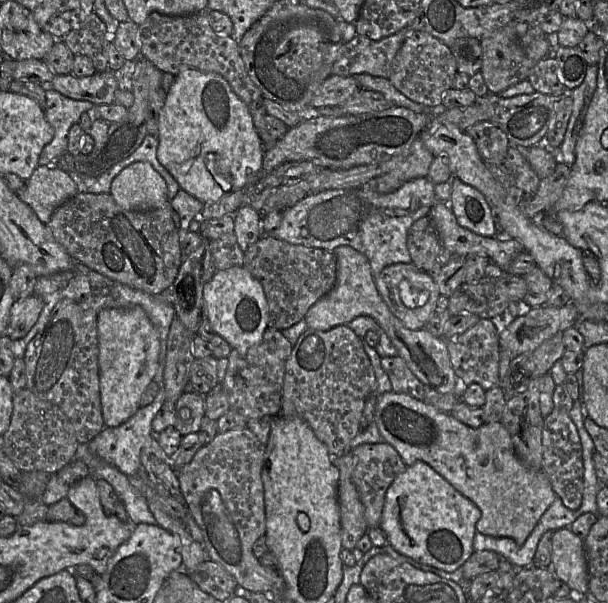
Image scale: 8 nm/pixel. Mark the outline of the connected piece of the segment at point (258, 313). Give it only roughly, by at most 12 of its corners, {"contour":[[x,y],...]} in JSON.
{"contour":[[244,266],[216,271],[204,319],[245,355],[268,329],[261,283]]}

